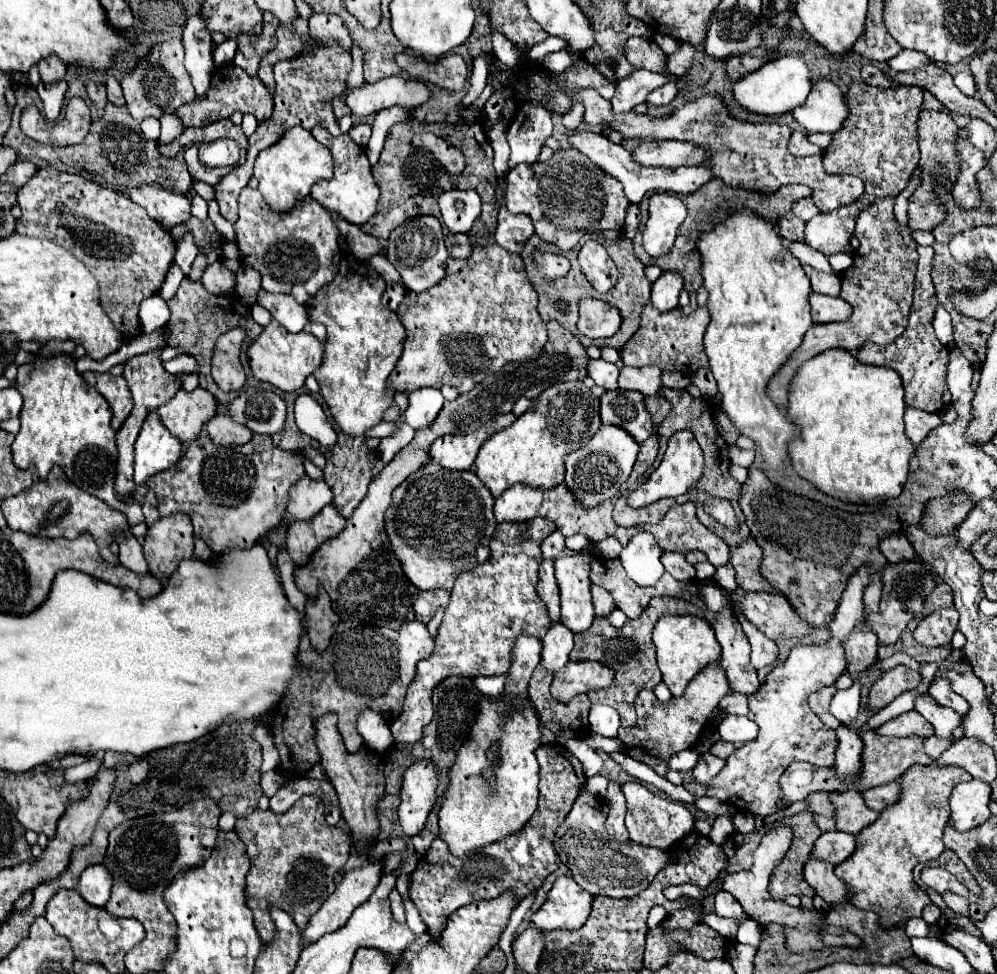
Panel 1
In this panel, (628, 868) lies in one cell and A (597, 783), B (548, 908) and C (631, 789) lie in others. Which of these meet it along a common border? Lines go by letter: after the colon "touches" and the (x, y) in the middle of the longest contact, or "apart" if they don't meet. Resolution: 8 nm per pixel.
A: touches (593, 794)
B: touches (579, 885)
C: touches (647, 845)

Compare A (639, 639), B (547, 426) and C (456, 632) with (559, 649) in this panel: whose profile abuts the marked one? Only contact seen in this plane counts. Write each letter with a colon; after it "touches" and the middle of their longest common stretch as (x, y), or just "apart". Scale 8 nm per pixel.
A: touches (573, 646)
B: apart
C: touches (546, 631)

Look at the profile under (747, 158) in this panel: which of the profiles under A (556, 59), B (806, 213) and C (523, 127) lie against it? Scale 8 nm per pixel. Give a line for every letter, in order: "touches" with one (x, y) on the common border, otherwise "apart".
A: touches (548, 71)
B: touches (815, 204)
C: touches (537, 103)

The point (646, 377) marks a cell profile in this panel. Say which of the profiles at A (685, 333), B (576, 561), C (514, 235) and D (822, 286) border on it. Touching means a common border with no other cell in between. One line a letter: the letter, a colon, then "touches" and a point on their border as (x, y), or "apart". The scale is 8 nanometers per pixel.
A: touches (645, 365)
B: apart
C: apart
D: apart

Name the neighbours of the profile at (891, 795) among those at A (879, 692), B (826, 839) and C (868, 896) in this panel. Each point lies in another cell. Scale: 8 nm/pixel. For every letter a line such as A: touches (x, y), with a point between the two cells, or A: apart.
A: apart
B: apart
C: touches (897, 797)

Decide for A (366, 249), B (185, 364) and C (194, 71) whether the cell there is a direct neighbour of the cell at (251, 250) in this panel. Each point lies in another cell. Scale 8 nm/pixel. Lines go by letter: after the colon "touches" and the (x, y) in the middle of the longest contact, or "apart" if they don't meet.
A: touches (335, 223)
B: apart
C: apart

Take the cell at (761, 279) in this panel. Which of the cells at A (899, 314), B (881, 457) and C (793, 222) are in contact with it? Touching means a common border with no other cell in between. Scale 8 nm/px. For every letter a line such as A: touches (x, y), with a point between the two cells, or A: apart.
A: touches (784, 362)
B: touches (793, 437)
C: touches (780, 234)

